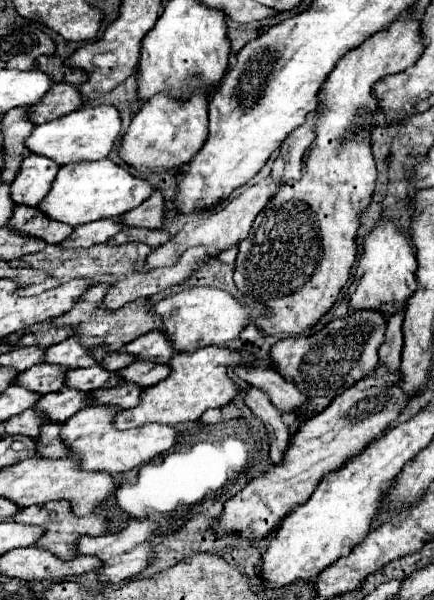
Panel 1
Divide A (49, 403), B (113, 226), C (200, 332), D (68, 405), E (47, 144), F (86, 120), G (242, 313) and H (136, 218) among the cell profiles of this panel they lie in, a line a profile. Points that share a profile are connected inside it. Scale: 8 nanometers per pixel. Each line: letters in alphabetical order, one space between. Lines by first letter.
A D
B
C G
E F
H

